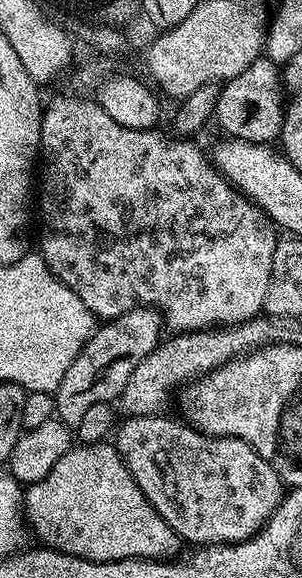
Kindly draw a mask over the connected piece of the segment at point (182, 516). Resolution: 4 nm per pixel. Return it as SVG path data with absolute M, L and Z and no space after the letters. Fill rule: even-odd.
M167 415L126 417L116 429L116 448L136 479L136 487L144 491L148 503L176 531L183 542L194 547L236 545L256 536L284 498L284 482L278 473L248 443L235 437L209 437L189 423L181 425Z

